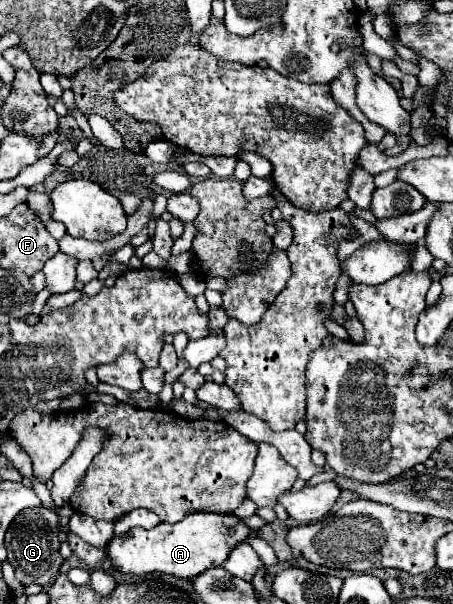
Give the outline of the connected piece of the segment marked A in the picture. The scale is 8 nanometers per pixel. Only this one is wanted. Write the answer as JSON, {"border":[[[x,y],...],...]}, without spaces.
{"border":[[[191,514],[177,524],[161,522],[159,526],[145,530],[135,528],[127,536],[117,536],[107,546],[107,556],[115,570],[121,574],[147,576],[153,572],[169,574],[175,578],[193,578],[209,568],[217,568],[227,558],[227,552],[235,544],[245,542],[247,536],[255,536],[237,516],[233,514]]]}

